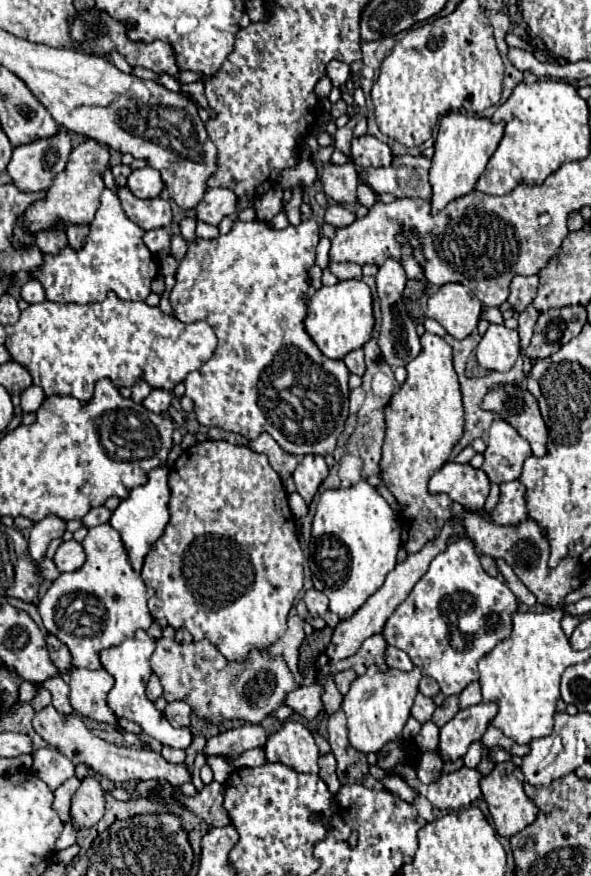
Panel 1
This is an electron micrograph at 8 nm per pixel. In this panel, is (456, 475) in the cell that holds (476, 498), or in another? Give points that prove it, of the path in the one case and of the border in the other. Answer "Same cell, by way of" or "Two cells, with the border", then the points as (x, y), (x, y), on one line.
Same cell, by way of (467, 487)

